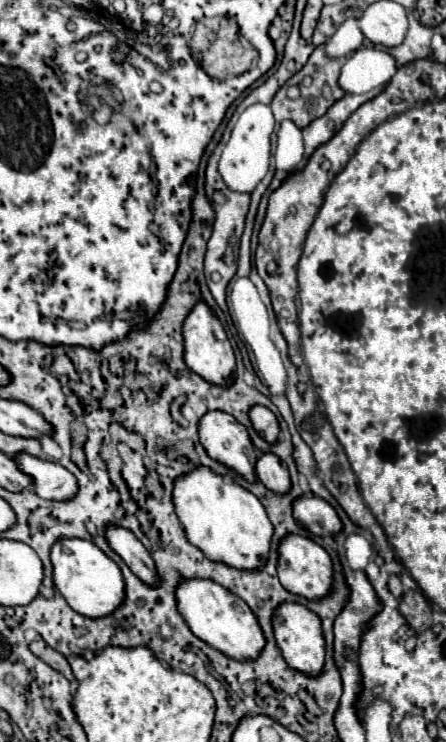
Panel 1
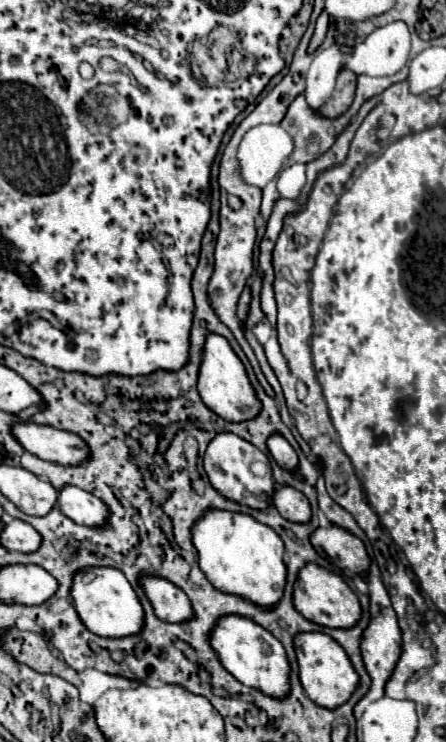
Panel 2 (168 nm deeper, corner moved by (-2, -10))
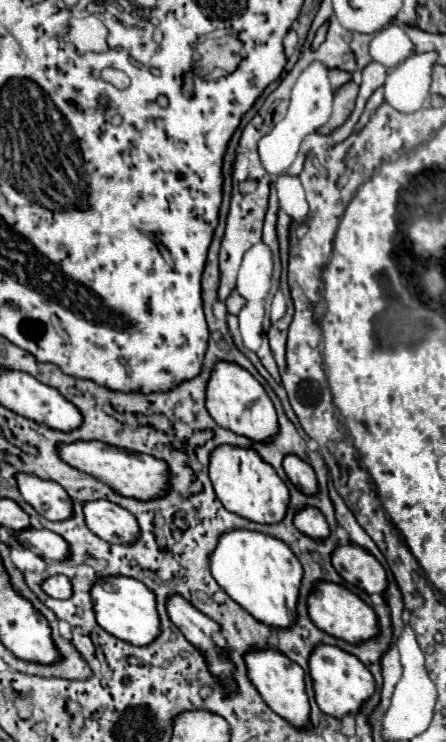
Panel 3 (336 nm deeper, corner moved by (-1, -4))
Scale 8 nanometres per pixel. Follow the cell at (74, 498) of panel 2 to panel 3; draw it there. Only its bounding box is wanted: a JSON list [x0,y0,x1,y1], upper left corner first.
[82,500,138,544]

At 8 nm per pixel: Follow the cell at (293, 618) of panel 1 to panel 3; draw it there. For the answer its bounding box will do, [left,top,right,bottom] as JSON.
[308,644,374,718]

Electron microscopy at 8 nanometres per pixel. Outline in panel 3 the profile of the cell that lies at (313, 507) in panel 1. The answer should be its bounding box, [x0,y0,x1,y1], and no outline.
[332,544,386,594]

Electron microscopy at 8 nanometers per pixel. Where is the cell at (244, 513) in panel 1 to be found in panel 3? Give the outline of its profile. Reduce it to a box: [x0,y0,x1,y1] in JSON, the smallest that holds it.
[210,528,302,628]

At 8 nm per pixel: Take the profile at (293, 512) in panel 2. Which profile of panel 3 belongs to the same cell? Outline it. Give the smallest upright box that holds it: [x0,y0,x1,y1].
[294,506,330,536]

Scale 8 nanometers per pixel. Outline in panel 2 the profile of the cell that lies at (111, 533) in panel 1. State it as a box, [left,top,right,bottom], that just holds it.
[141,576,193,622]

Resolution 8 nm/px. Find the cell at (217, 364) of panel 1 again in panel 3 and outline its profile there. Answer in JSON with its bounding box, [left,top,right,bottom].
[206,360,278,440]

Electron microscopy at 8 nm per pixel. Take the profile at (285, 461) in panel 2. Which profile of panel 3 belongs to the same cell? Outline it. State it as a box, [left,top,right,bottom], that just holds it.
[282,454,318,494]

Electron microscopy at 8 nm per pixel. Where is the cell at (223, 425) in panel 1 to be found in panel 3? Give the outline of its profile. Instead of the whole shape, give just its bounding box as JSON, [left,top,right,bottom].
[210,446,288,524]

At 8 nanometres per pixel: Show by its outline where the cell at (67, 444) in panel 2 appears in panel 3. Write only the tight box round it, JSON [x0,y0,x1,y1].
[56,440,168,500]

